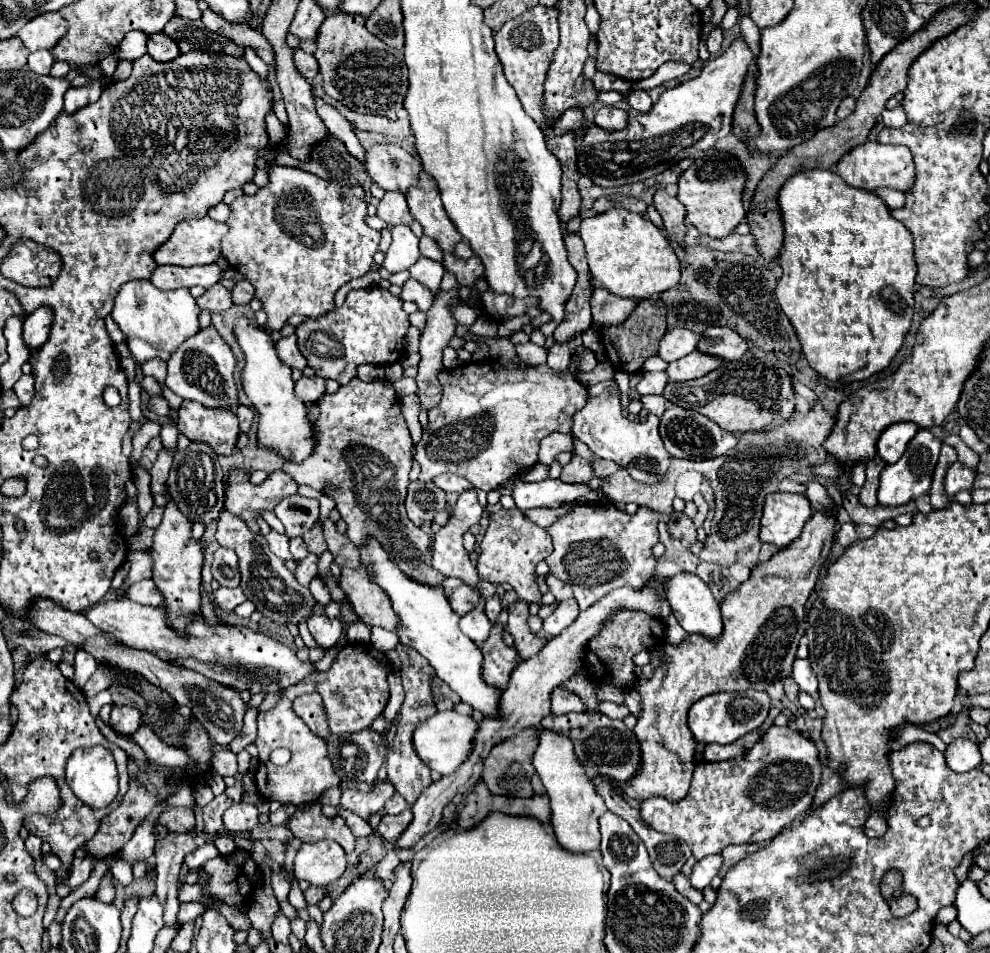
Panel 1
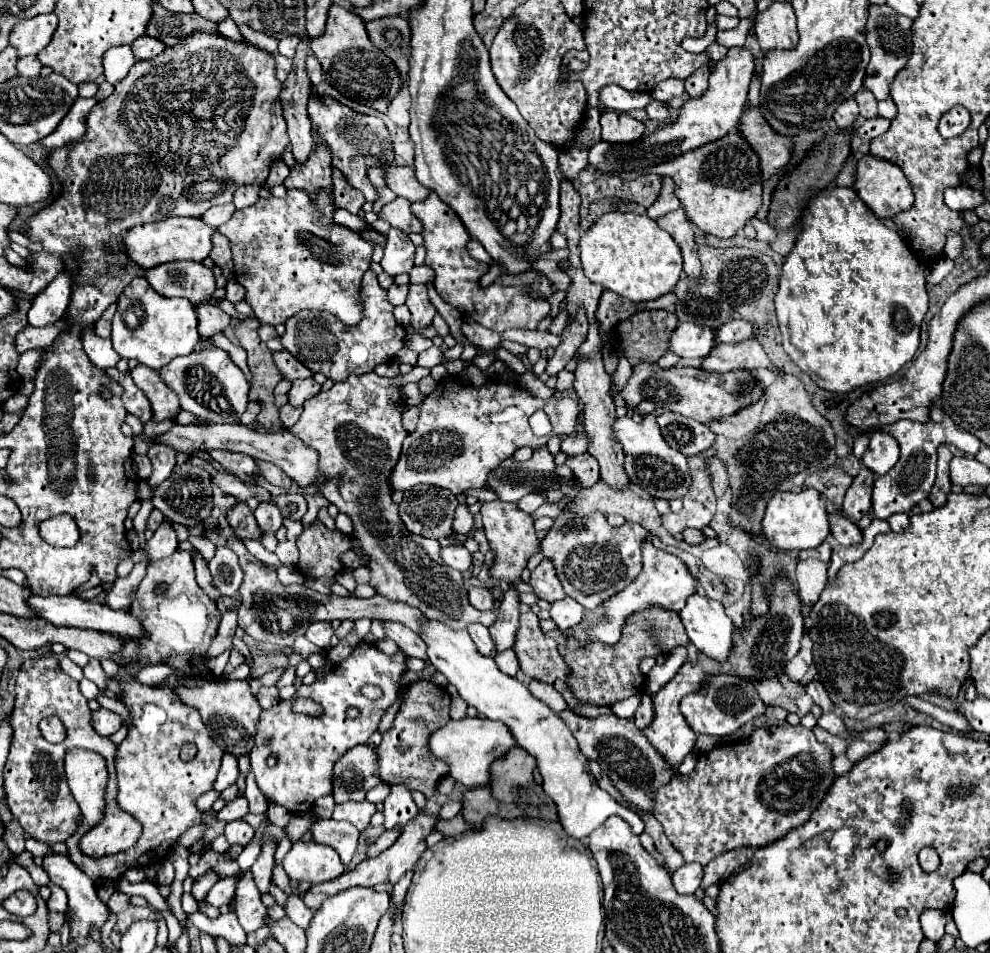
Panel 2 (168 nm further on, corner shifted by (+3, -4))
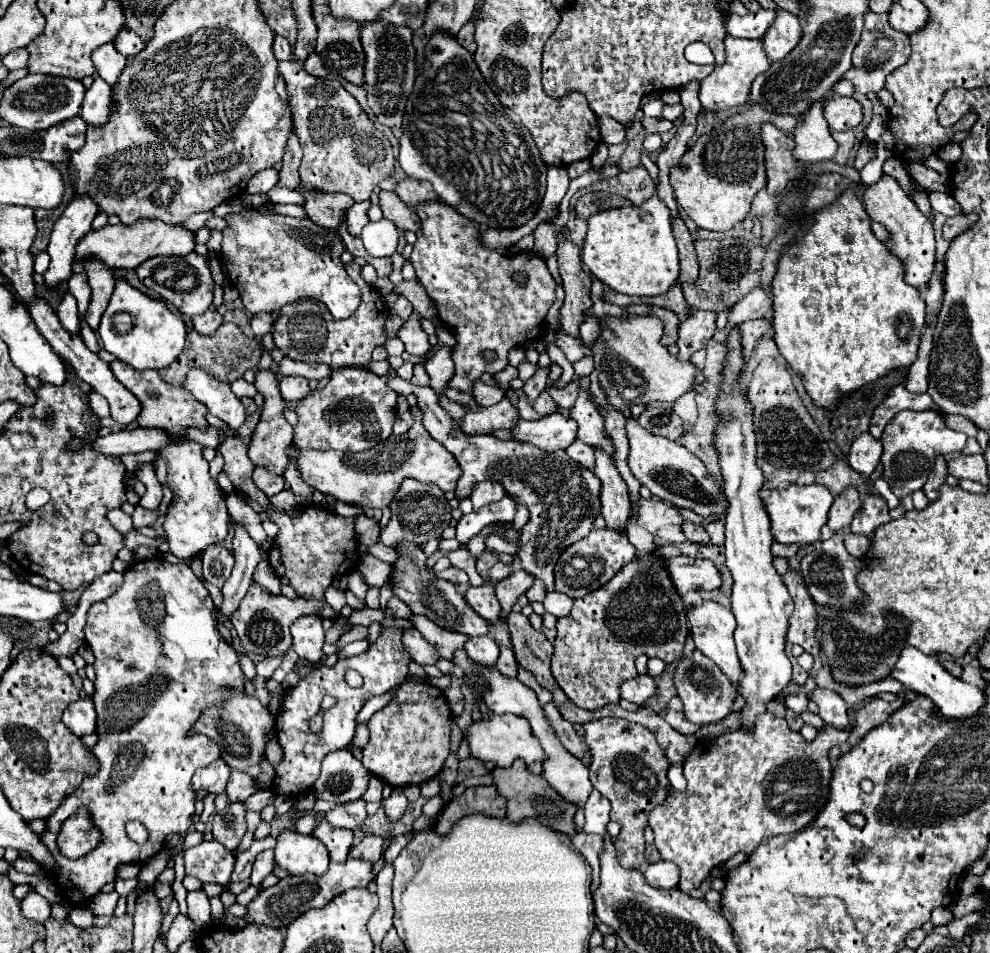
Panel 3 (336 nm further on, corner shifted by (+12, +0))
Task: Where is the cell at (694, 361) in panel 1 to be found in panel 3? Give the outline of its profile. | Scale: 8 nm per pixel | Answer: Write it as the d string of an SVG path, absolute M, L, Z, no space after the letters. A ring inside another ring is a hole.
M750 320L750 322L744 322L738 326L738 332L740 332L740 344L742 344L742 358L748 360L752 350L754 350L754 344L756 340L768 330L768 322L766 320Z

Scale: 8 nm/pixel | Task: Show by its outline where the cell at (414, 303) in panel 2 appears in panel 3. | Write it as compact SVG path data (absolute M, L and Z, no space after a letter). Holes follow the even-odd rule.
M412 312L410 318L404 322L404 326L398 332L398 338L406 346L406 352L414 354L414 356L422 356L422 354L426 354L430 350L428 334L424 332L420 320L422 320L422 316L418 312Z

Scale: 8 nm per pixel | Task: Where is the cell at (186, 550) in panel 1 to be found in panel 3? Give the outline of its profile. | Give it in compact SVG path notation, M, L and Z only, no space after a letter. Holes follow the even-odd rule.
M164 558L134 562L124 574L122 588L108 600L98 602L88 610L84 634L88 646L96 656L94 706L98 712L96 732L100 736L92 752L100 762L100 770L94 778L86 778L76 794L68 796L62 802L62 806L46 822L48 832L40 836L40 840L48 846L60 866L60 874L56 874L60 894L72 904L86 902L86 898L96 896L104 884L114 882L114 874L120 864L142 864L150 860L164 848L164 840L168 834L186 834L186 830L190 828L196 798L190 778L198 768L204 768L220 758L220 748L214 740L204 734L190 734L190 730L206 706L220 704L226 698L222 690L224 686L244 686L236 650L222 640L216 624L218 620L214 602L204 584L194 576L192 568L184 562L170 564ZM82 806L92 812L92 818L102 830L104 840L86 858L70 860L60 854L56 846L56 836L64 820ZM132 820L148 824L148 842L138 844L128 838L124 826Z

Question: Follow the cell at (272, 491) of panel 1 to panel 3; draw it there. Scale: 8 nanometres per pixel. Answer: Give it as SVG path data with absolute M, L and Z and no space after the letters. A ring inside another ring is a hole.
M262 370L256 374L256 382L254 386L258 388L258 392L262 392L264 396L264 406L262 406L262 416L260 416L260 422L250 438L250 448L248 448L248 456L250 460L254 462L254 466L260 466L260 468L268 468L272 472L276 472L278 476L284 476L284 470L288 466L288 458L284 454L286 446L292 444L292 426L286 422L282 410L286 406L286 402L282 400L280 396L280 390L278 390L278 380L276 376L270 372L270 370Z

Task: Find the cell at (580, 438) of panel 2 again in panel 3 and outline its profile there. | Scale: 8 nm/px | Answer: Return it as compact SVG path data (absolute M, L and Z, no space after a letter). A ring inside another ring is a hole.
M584 394L578 396L574 408L570 410L570 416L578 424L576 440L582 440L586 444L596 444L596 446L604 448L610 456L614 454L612 440L608 438L606 428L604 428L604 416L596 410L596 406Z

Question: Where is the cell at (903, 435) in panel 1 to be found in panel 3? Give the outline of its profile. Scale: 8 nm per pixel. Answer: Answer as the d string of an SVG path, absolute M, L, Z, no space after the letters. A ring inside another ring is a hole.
M866 432L852 442L848 462L856 472L870 476L880 464L880 456L882 456L882 442Z

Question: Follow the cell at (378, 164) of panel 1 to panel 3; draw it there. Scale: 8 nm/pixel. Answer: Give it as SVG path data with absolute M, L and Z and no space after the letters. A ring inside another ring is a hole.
M402 178L396 182L396 194L400 196L402 202L406 202L408 206L416 206L420 202L426 200L438 200L436 192L432 190L432 186L428 182L422 180L412 180L412 178Z

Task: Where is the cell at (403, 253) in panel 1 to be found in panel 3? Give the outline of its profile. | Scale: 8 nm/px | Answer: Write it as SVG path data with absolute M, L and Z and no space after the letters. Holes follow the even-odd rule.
M382 218L378 222L368 222L362 230L362 242L368 254L378 258L390 258L398 248L398 228Z

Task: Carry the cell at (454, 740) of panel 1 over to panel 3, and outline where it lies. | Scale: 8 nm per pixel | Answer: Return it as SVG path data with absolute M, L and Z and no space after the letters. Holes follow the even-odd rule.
M500 714L500 716L490 716L488 720L472 722L466 730L466 742L470 748L470 756L474 760L480 760L484 764L494 762L500 768L508 768L516 758L522 758L526 764L544 760L544 752L538 740L530 734L528 720L514 714Z

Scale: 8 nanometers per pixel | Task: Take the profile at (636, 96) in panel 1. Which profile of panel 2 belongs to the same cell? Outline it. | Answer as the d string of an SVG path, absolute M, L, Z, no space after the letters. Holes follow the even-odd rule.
M653 100L645 110L647 110L647 114L649 114L651 120L657 120L657 122L669 120L669 110L661 102L657 102L657 100Z

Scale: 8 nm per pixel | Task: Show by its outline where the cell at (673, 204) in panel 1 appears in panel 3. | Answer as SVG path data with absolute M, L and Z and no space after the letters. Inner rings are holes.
M680 216L672 218L672 230L674 230L674 238L680 250L680 276L678 282L694 282L698 278L698 260L696 260L696 250L690 238L690 232L686 228L686 224L682 222Z

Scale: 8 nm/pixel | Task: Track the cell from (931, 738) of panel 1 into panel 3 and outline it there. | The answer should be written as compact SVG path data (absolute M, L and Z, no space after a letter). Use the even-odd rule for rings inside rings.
M764 712L756 716L756 722L750 728L740 728L714 740L698 742L684 760L684 778L688 780L686 790L678 792L668 786L664 804L656 806L648 816L648 824L656 836L654 844L660 850L662 860L670 860L680 866L680 890L688 894L698 888L710 876L714 866L724 864L736 852L754 852L762 838L792 834L806 828L828 800L832 778L828 750L832 746L842 746L852 734L852 728L852 724L844 730L824 724L816 738L808 742L800 732L792 732L784 718Z

